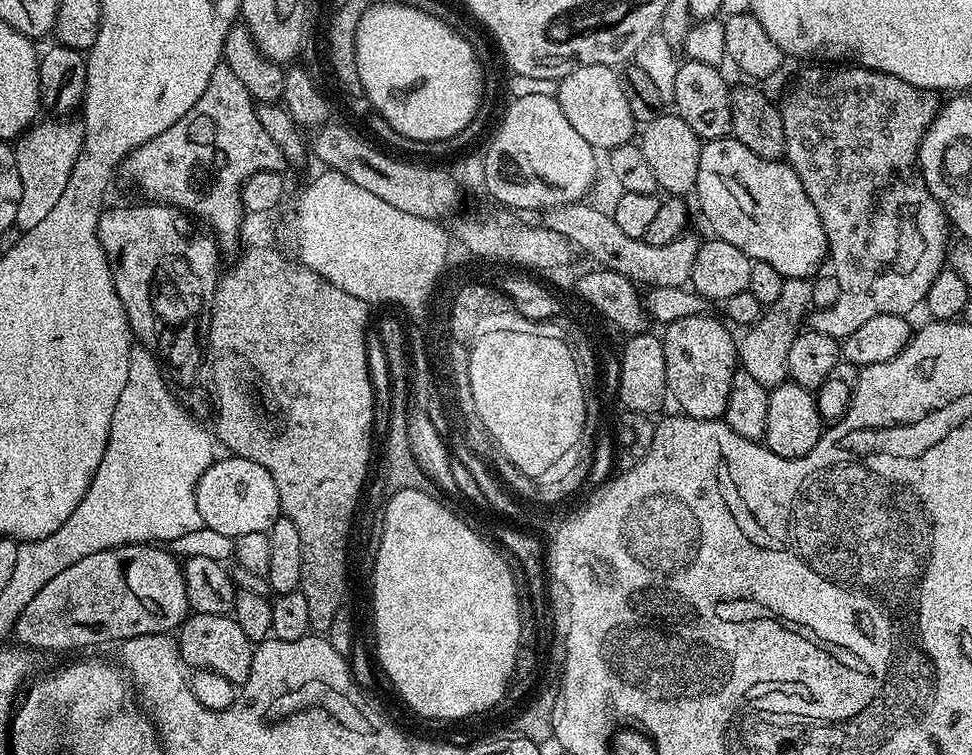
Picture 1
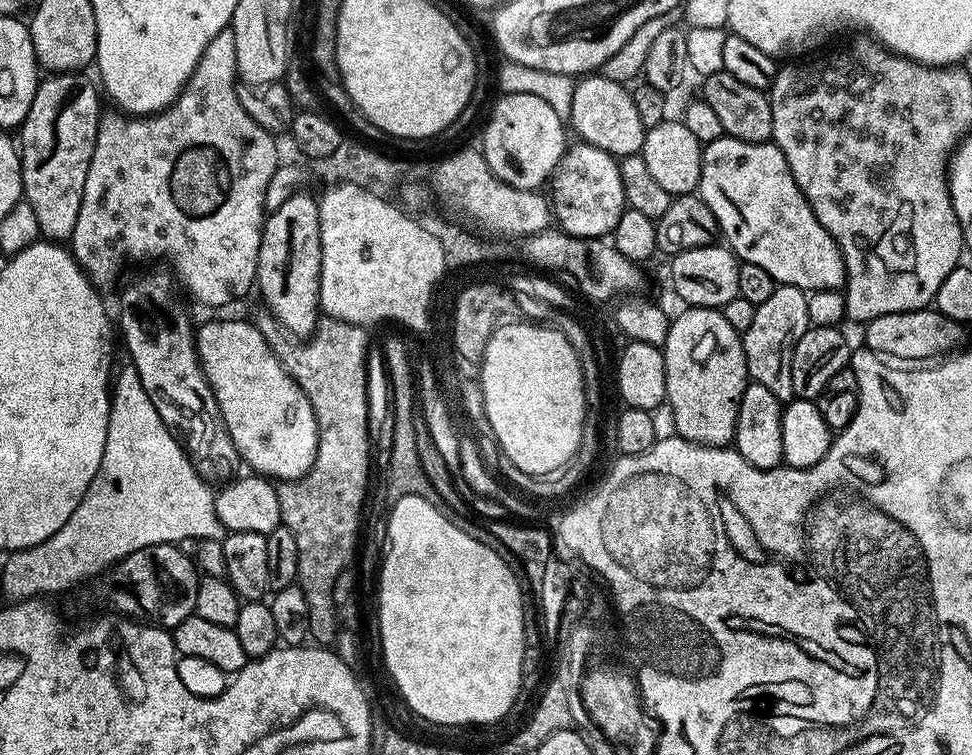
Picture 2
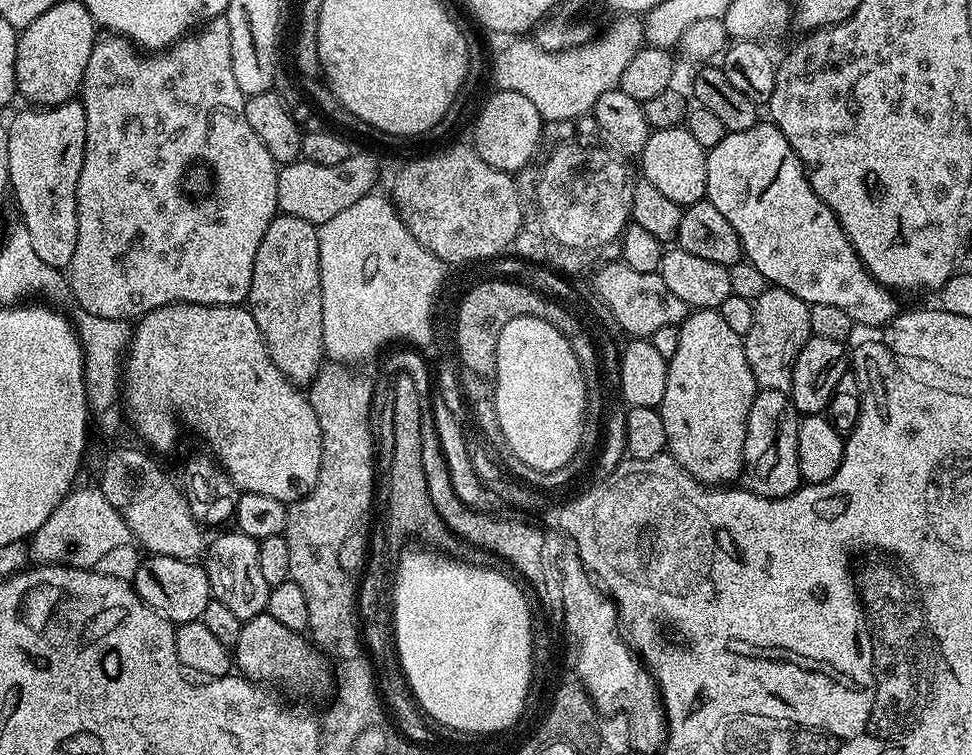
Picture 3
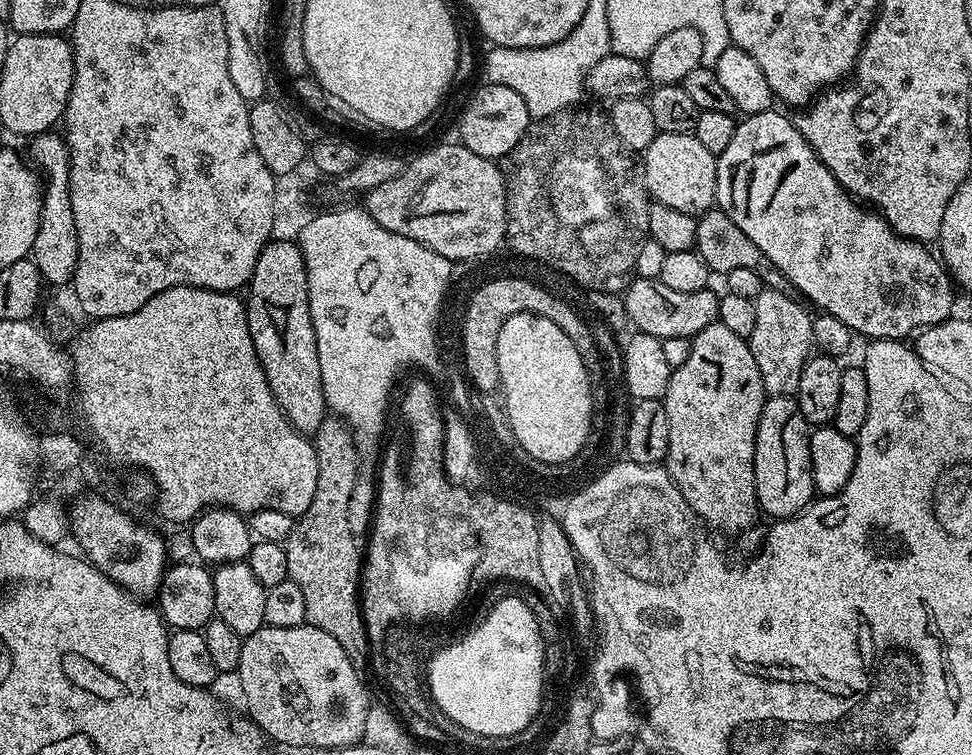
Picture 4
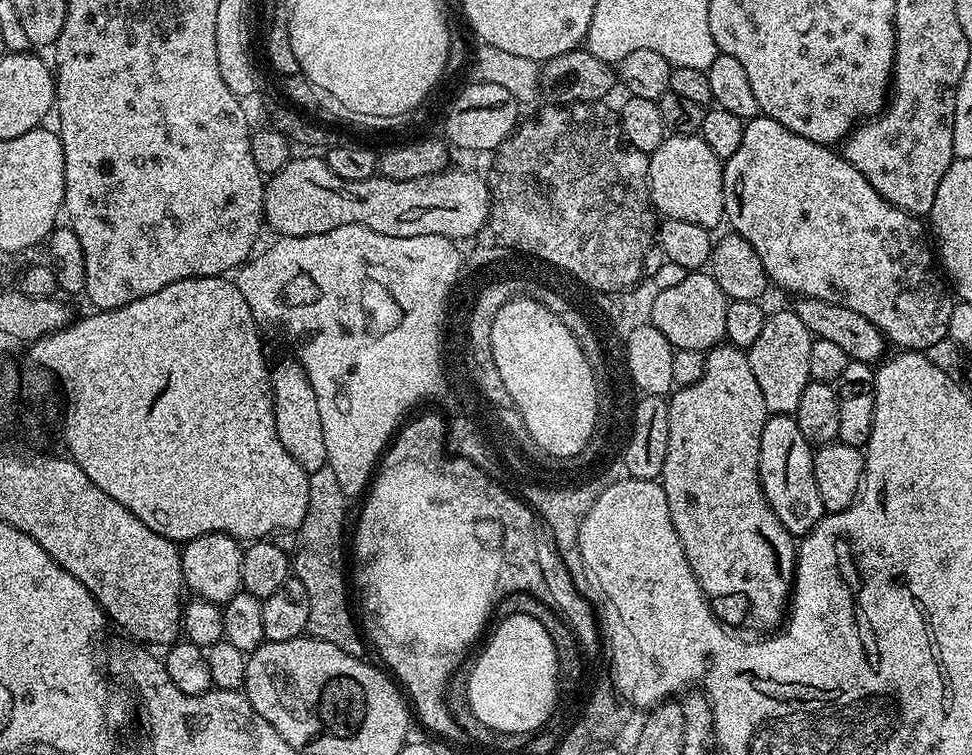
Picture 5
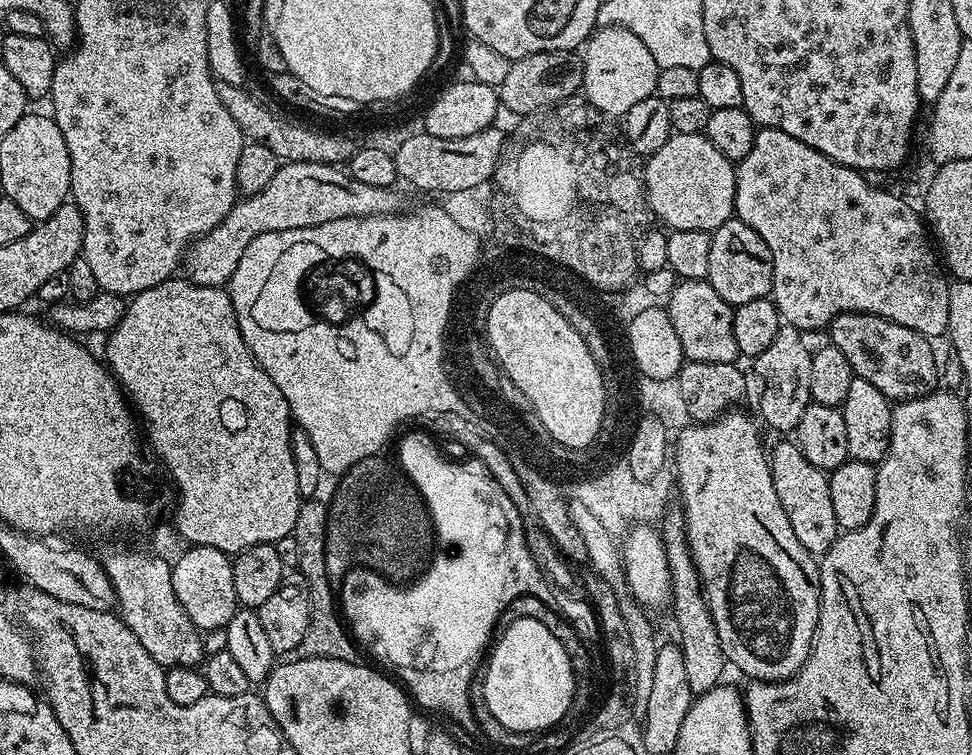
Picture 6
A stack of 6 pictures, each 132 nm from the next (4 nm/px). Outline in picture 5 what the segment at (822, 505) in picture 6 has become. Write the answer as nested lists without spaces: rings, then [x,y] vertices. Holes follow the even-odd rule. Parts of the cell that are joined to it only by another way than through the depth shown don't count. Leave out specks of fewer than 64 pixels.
[[[769,415],[762,426],[760,439],[760,485],[774,510],[778,522],[786,526],[793,537],[803,538],[825,516],[822,494],[818,494],[818,482],[814,478],[813,445],[798,430],[795,415]]]

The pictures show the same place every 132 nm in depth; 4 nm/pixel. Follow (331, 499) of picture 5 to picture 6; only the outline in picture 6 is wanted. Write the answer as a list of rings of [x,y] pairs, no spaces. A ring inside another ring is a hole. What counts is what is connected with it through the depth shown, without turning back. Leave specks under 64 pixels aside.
[[[308,498],[301,503],[295,537],[300,559],[299,575],[306,578],[310,586],[310,626],[306,638],[302,638],[298,652],[303,658],[338,658],[342,662],[357,662],[358,648],[338,611],[338,600],[334,595],[333,581],[326,574],[326,526],[328,504],[320,498]]]

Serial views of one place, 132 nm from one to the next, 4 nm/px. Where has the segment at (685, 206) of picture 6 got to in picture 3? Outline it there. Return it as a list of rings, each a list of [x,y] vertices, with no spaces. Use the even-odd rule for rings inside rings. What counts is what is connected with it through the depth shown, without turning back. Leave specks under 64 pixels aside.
[[[687,127],[667,128],[649,131],[646,146],[641,150],[638,163],[643,179],[654,182],[654,186],[665,198],[671,198],[681,206],[687,206],[705,199],[708,194],[706,186],[706,162],[708,153],[698,146],[698,141],[689,134]]]

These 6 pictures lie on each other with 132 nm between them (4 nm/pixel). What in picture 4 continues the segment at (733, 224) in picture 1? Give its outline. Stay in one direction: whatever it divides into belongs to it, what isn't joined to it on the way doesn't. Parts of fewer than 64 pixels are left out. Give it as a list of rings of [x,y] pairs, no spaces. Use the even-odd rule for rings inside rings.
[[[777,110],[759,112],[753,116],[744,116],[739,121],[734,130],[734,138],[730,141],[730,146],[722,150],[722,154],[716,157],[716,204],[721,212],[725,212],[730,218],[734,218],[734,223],[778,266],[778,270],[788,281],[793,284],[797,293],[805,301],[809,300],[812,304],[817,304],[821,313],[838,318],[838,322],[846,322],[846,326],[857,337],[864,336],[868,340],[904,340],[920,331],[921,328],[928,328],[931,324],[937,324],[943,320],[949,319],[953,315],[952,303],[955,302],[956,296],[952,293],[954,281],[949,275],[948,269],[938,259],[935,251],[927,252],[925,245],[919,240],[907,240],[905,236],[899,236],[883,216],[875,211],[869,210],[863,203],[857,202],[853,197],[848,195],[843,186],[826,170],[826,166],[814,154],[814,150],[802,138],[802,134],[796,128],[791,119],[787,120],[782,113]]]

